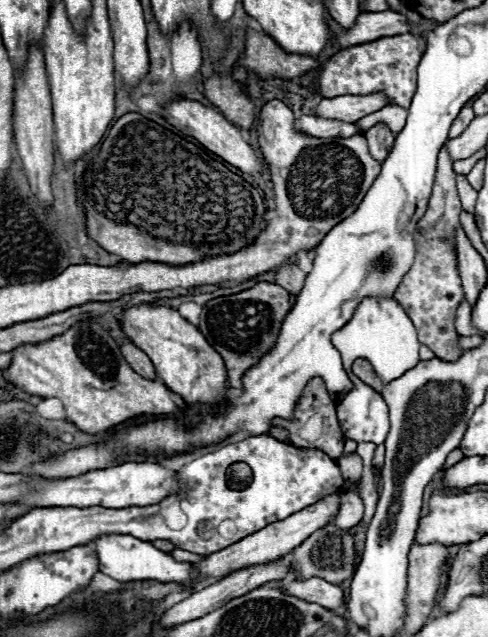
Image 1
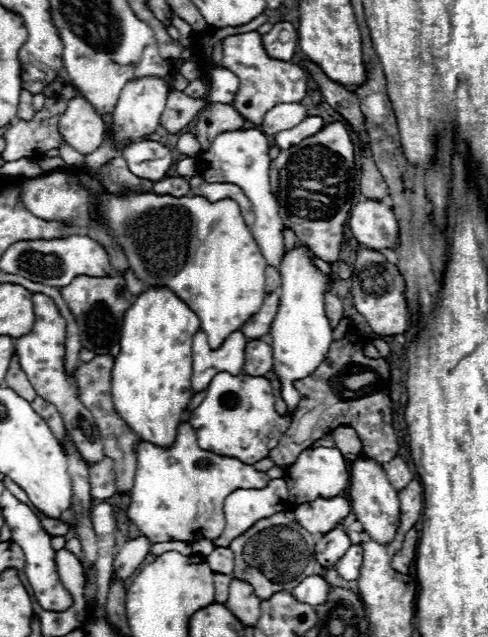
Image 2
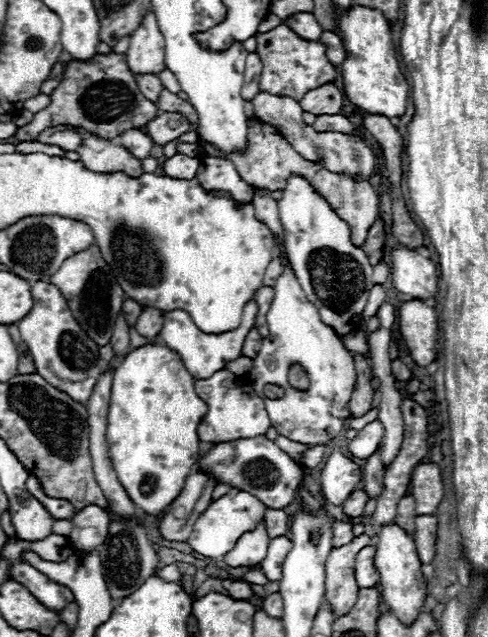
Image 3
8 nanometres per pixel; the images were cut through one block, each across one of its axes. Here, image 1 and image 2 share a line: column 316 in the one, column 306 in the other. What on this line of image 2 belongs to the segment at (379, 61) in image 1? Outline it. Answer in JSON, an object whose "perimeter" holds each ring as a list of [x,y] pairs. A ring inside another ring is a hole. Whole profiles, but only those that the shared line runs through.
{"perimeter":[[[256,30],[246,32],[246,34],[228,36],[224,40],[222,66],[238,76],[240,86],[238,86],[238,94],[234,98],[234,106],[238,106],[240,114],[254,124],[260,124],[264,120],[266,112],[272,110],[276,104],[300,102],[306,96],[308,76],[306,76],[304,68],[298,64],[292,64],[292,62],[282,62],[282,60],[270,58],[262,46],[262,34],[258,34]]]}

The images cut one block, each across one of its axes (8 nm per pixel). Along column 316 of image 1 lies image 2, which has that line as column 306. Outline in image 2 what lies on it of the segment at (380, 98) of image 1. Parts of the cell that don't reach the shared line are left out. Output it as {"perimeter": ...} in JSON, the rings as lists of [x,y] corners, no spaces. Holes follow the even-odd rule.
{"perimeter":[[[290,102],[290,104],[278,104],[274,106],[260,124],[260,130],[264,134],[276,134],[288,128],[294,128],[298,122],[302,122],[308,116],[308,108],[302,102]]]}

